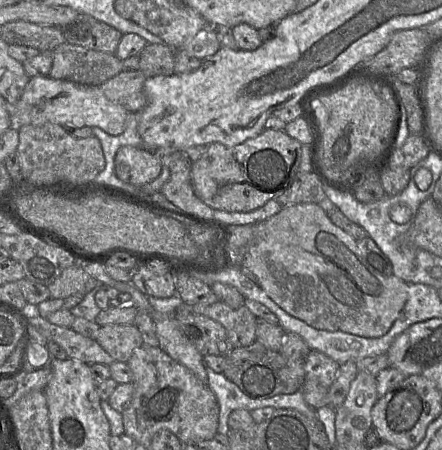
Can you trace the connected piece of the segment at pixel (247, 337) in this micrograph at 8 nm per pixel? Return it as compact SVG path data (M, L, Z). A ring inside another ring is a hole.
M218 300L213 304L195 304L192 311L219 322L227 331L232 348L251 345L256 339L257 317L246 305L233 309Z

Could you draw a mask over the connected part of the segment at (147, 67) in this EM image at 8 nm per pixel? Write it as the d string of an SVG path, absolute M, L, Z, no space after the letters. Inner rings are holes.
M147 44L138 56L139 70L147 77L175 73L176 50L166 44Z

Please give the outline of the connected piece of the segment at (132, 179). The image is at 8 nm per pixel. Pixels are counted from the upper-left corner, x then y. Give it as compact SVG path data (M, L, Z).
M132 146L121 147L115 156L117 177L131 185L154 181L161 173L161 162L152 150Z

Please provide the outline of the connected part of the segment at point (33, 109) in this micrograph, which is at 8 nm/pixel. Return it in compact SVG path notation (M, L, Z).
M50 76L31 77L19 101L9 107L11 127L41 125L47 122L71 127L99 127L110 135L119 135L128 126L130 112L106 98L99 86L86 86Z

